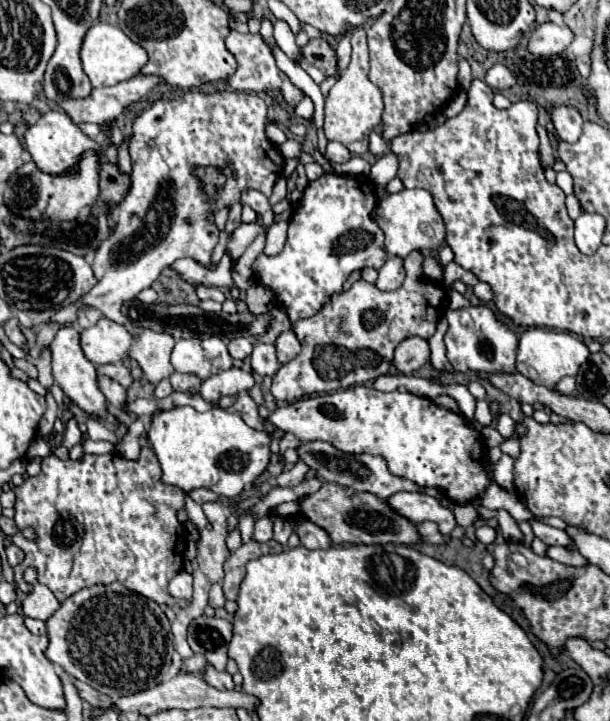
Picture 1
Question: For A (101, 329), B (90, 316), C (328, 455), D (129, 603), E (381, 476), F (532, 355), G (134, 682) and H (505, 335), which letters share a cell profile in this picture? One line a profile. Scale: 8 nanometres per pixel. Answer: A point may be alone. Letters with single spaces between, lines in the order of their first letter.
A
B
C E
D G
F
H

